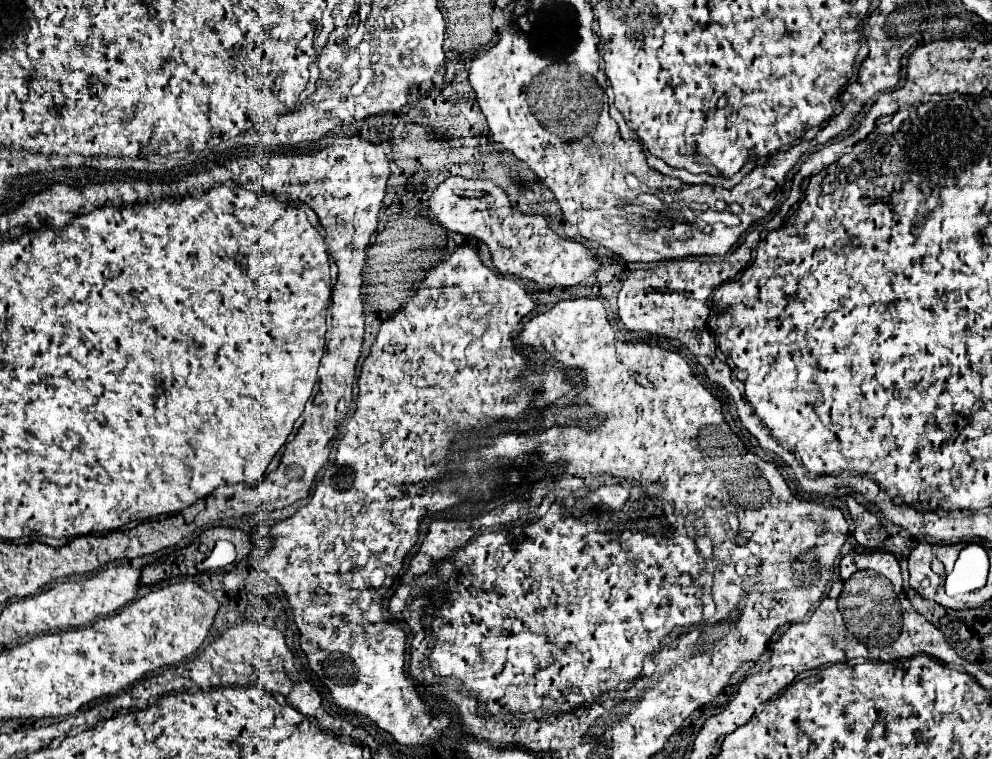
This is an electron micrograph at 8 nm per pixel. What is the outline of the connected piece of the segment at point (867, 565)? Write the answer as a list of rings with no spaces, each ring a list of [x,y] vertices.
[[[875,550],[875,552],[849,552],[843,556],[839,564],[841,581],[855,576],[855,572],[879,572],[879,576],[887,576],[891,584],[901,584],[899,562],[891,552]]]

